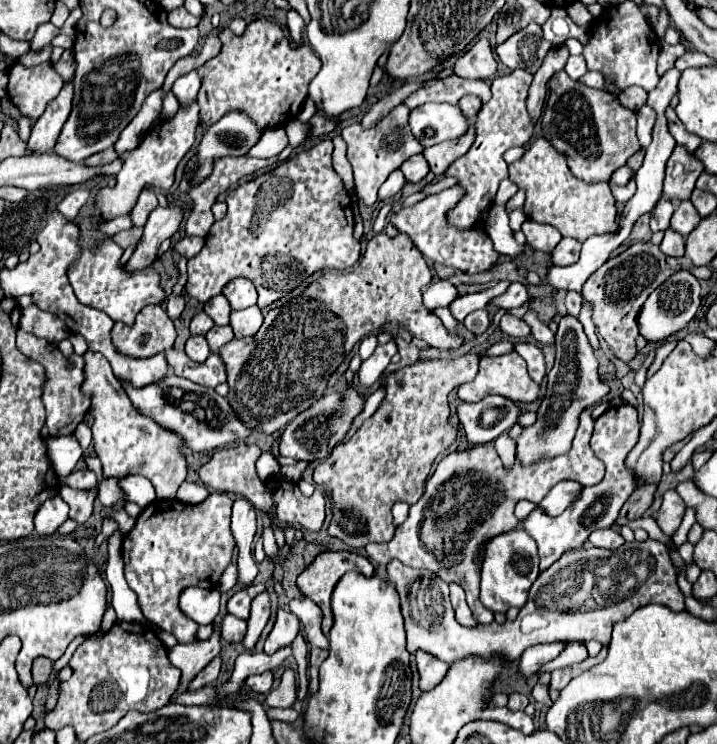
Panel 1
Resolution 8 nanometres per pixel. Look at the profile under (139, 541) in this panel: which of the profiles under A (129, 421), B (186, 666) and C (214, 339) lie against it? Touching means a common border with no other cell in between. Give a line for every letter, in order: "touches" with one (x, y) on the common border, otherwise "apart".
A: touches (165, 499)
B: touches (186, 642)
C: apart

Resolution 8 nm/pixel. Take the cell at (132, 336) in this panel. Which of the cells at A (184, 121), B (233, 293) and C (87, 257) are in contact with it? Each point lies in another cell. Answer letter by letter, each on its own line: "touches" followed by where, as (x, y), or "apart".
A: apart
B: apart
C: touches (137, 315)

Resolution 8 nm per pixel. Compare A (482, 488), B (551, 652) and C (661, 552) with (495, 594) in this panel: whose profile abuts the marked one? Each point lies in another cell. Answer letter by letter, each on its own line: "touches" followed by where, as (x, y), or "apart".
A: touches (479, 591)
B: apart
C: touches (529, 589)

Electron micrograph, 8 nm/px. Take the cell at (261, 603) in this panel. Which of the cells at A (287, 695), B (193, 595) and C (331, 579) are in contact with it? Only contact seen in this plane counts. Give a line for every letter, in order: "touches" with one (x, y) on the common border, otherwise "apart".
A: apart
B: apart
C: apart

